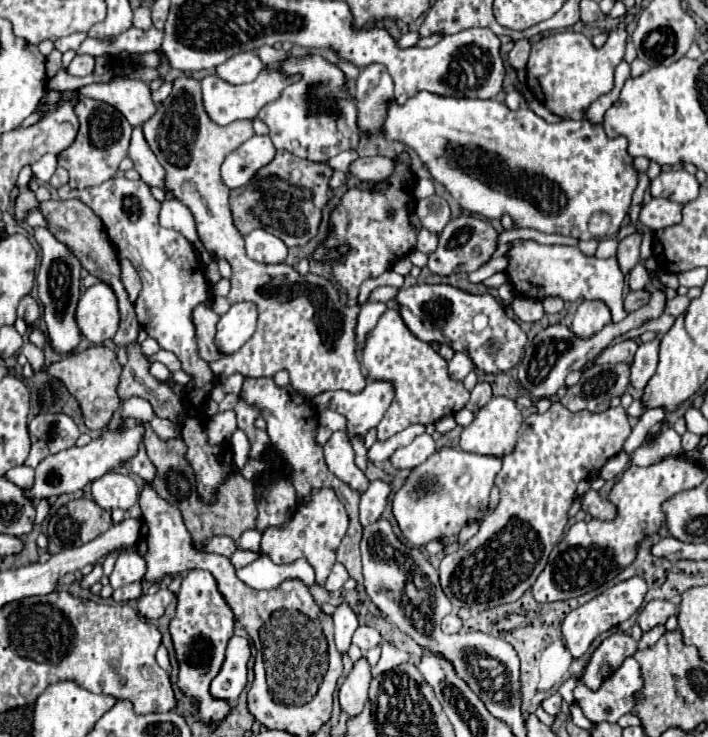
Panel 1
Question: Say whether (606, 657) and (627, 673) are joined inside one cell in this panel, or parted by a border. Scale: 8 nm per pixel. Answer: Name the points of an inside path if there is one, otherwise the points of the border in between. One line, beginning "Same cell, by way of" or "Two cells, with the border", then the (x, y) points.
Two cells, with the border (582, 679), (582, 682), (591, 691), (599, 690), (604, 680), (607, 680), (610, 674), (624, 663), (626, 658), (633, 657)

